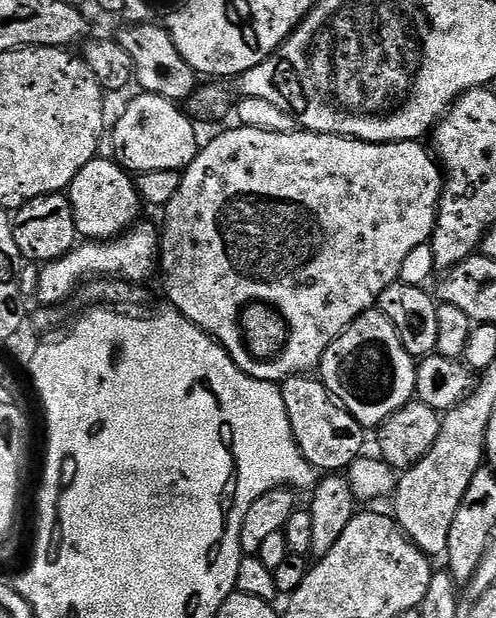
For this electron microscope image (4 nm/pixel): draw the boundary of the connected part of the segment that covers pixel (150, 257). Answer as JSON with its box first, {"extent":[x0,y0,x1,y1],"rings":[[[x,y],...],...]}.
{"extent":[36,221,161,307],"rings":[[[144,221],[131,226],[119,237],[109,241],[86,241],[75,246],[60,260],[45,262],[36,281],[36,297],[44,307],[56,307],[75,288],[93,279],[119,279],[143,284],[157,270],[161,256],[161,236],[157,226]]]}

